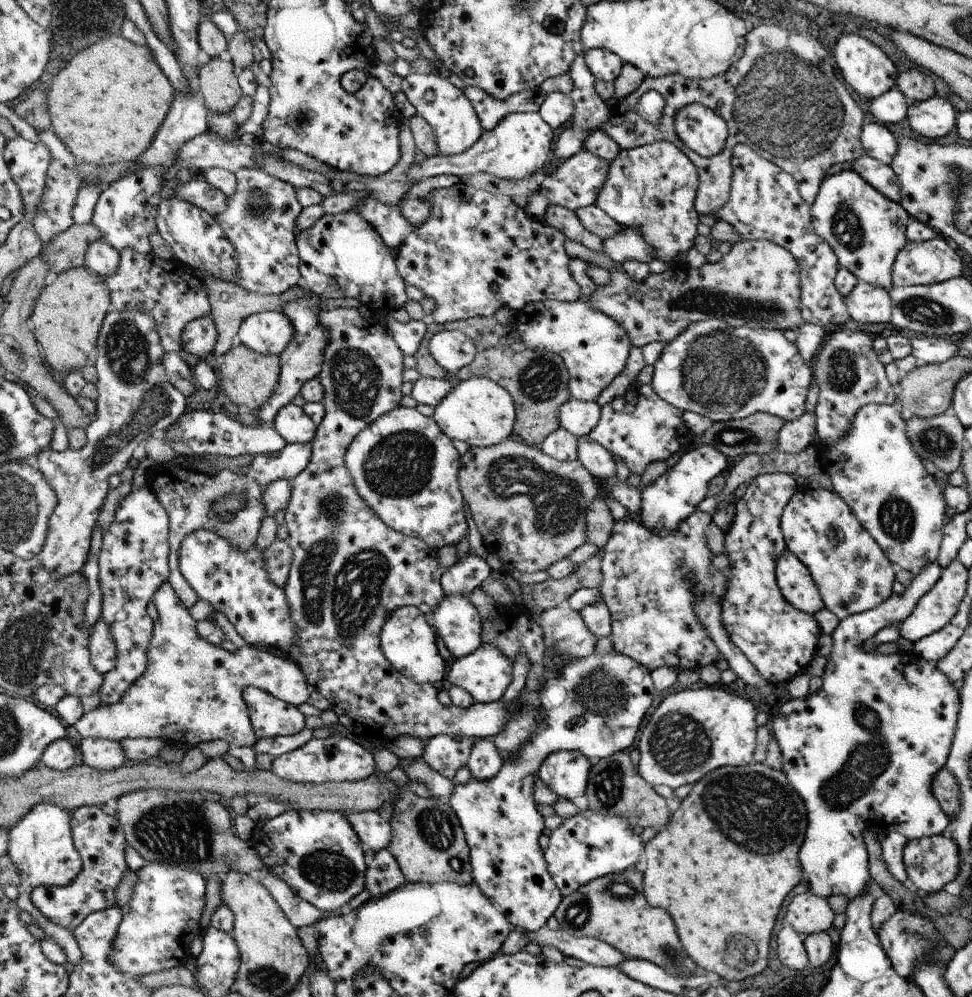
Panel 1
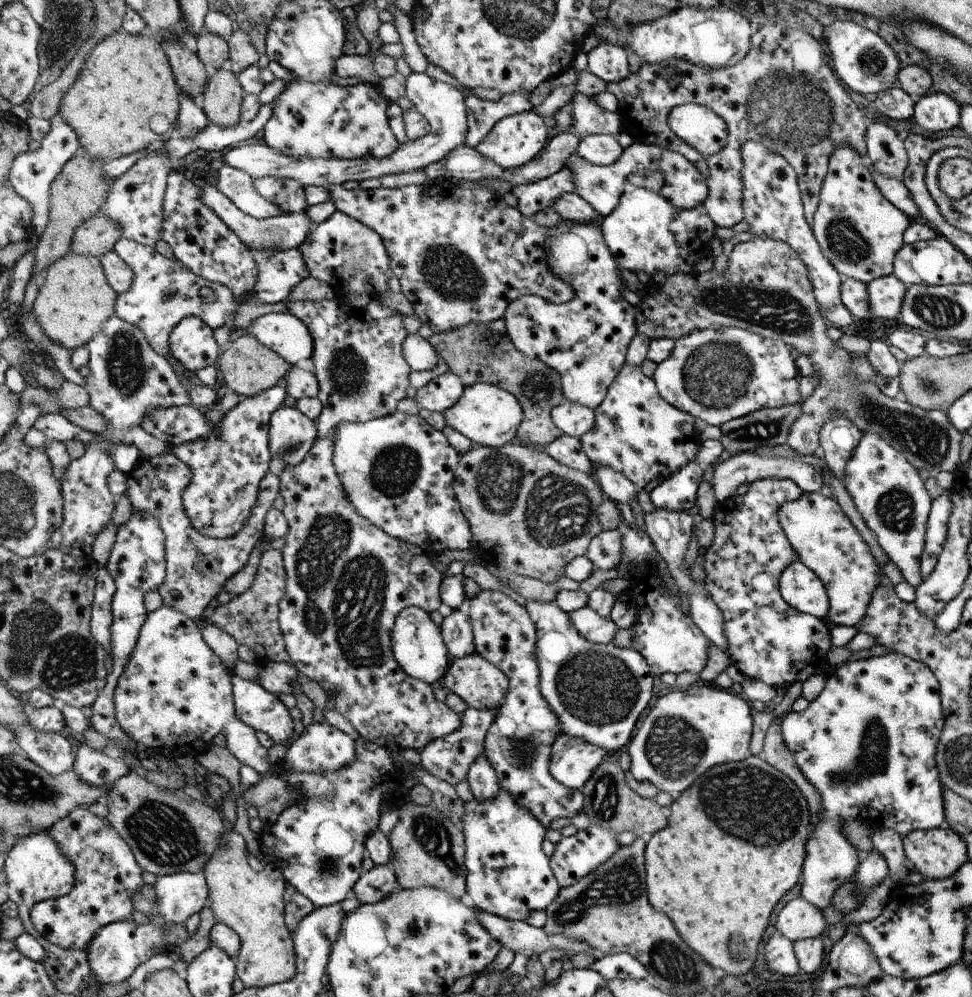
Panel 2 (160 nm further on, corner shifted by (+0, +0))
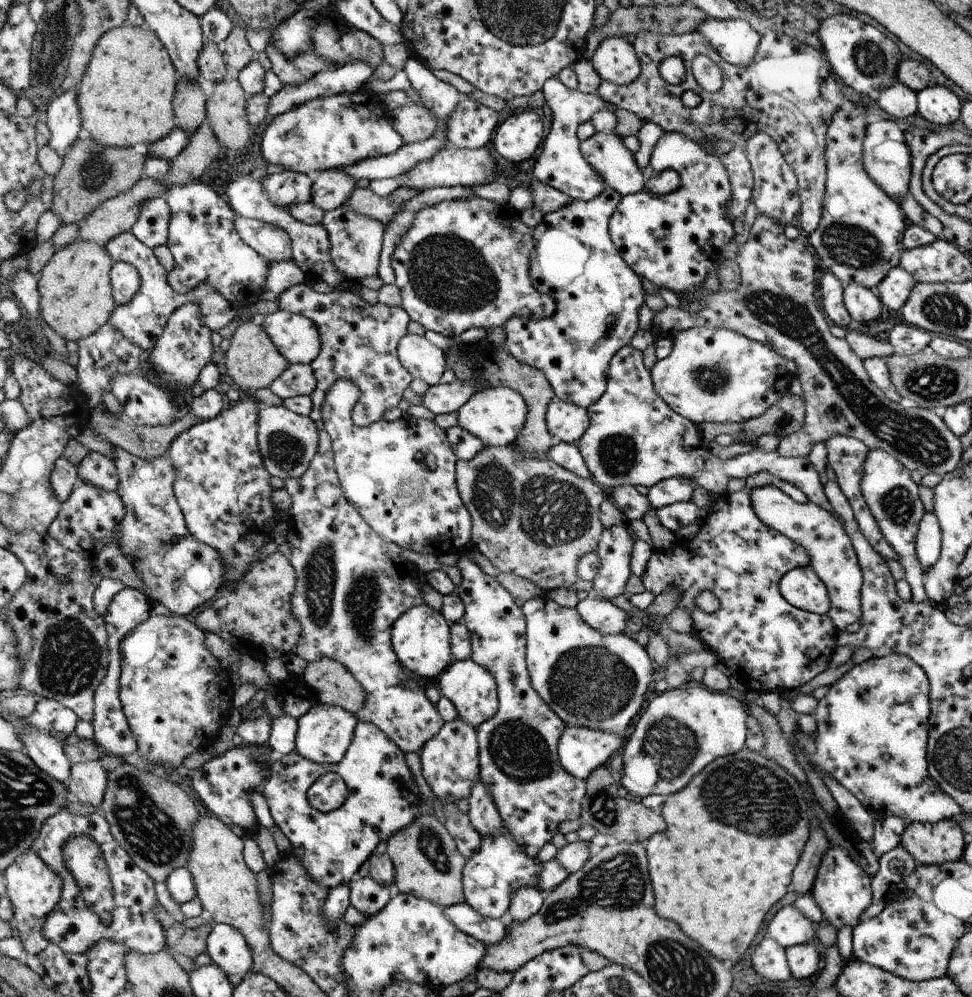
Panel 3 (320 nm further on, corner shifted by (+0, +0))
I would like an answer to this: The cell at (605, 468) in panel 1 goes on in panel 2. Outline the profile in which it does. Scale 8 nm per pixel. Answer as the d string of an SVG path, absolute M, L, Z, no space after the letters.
M593 466L593 475L603 486L605 495L616 505L629 504L632 500L637 500L639 490L629 482L620 472L612 470L610 466Z

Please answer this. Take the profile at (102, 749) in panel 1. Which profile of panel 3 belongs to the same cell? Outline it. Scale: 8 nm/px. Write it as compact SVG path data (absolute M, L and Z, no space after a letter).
M99 760L80 762L73 766L69 788L84 804L101 807L108 793L108 774Z

